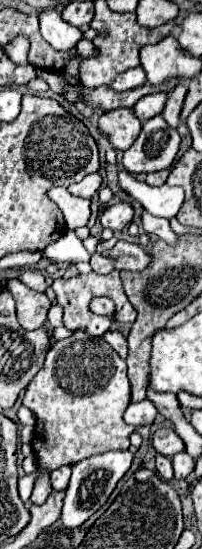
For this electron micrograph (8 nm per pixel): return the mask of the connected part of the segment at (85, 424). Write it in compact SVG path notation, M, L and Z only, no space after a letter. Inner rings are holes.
M75 331L71 337L51 345L43 371L29 383L23 405L35 413L37 425L31 447L37 457L39 477L29 503L45 503L51 493L49 475L63 465L75 465L103 451L129 449L133 425L123 421L123 413L131 403L131 385L127 365L103 337L89 337ZM67 453L67 455L65 455Z

